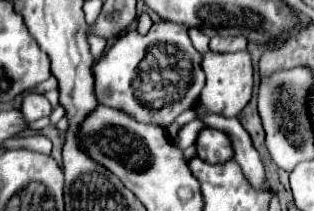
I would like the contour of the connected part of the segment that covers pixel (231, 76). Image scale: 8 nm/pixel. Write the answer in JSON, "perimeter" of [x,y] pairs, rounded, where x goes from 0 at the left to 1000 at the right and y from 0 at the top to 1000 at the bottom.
{"perimeter":[[[662,237],[643,275],[643,332],[656,351],[656,408],[643,427],[637,483],[643,521],[669,540],[707,540],[707,550],[752,550],[796,474],[803,455],[803,284],[783,237],[771,246],[675,246]]]}

